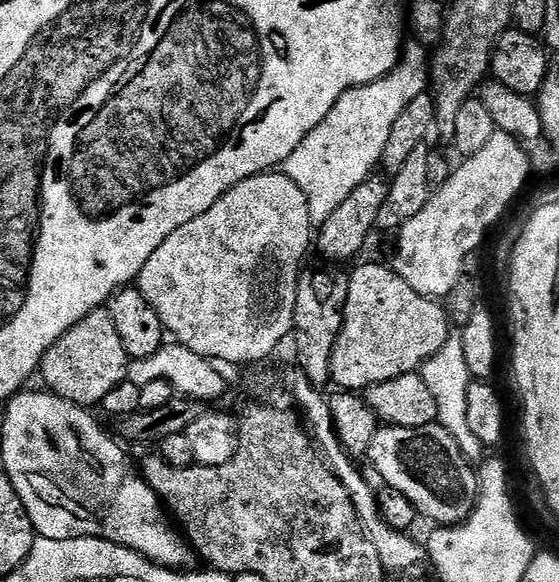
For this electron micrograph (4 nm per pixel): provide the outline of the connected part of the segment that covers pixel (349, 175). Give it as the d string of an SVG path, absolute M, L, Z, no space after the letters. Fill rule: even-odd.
M414 41L408 42L401 52L396 67L385 77L360 87L349 89L329 109L329 117L313 129L289 153L287 160L281 164L282 174L288 175L305 193L309 205L309 217L312 224L321 225L329 221L329 217L349 198L349 193L361 185L380 166L385 153L385 141L393 124L413 101L413 97L421 97L429 87L431 78L431 60L428 48Z

